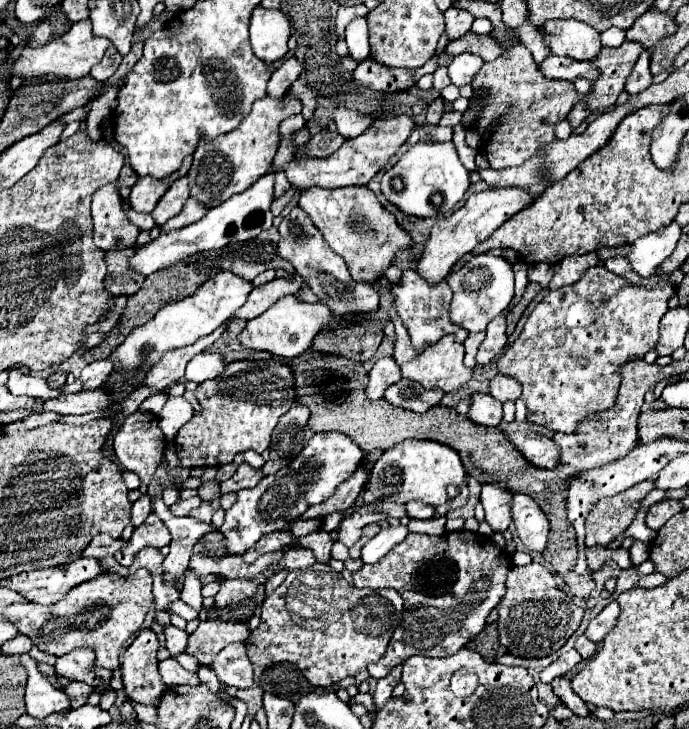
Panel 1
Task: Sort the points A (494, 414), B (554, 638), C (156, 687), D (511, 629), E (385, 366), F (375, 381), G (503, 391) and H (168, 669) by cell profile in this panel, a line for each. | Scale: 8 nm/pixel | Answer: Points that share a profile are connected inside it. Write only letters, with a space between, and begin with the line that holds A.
A
B D
C
E F
G
H

